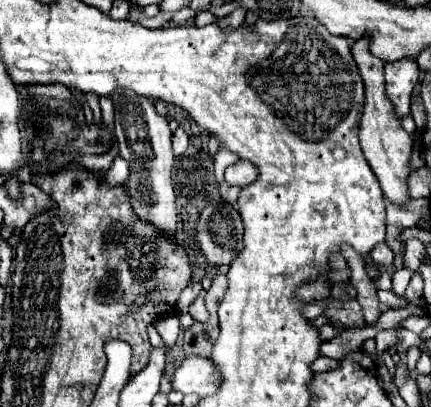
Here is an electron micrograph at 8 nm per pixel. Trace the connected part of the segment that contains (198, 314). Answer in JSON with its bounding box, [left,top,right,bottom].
[188,298,208,322]

